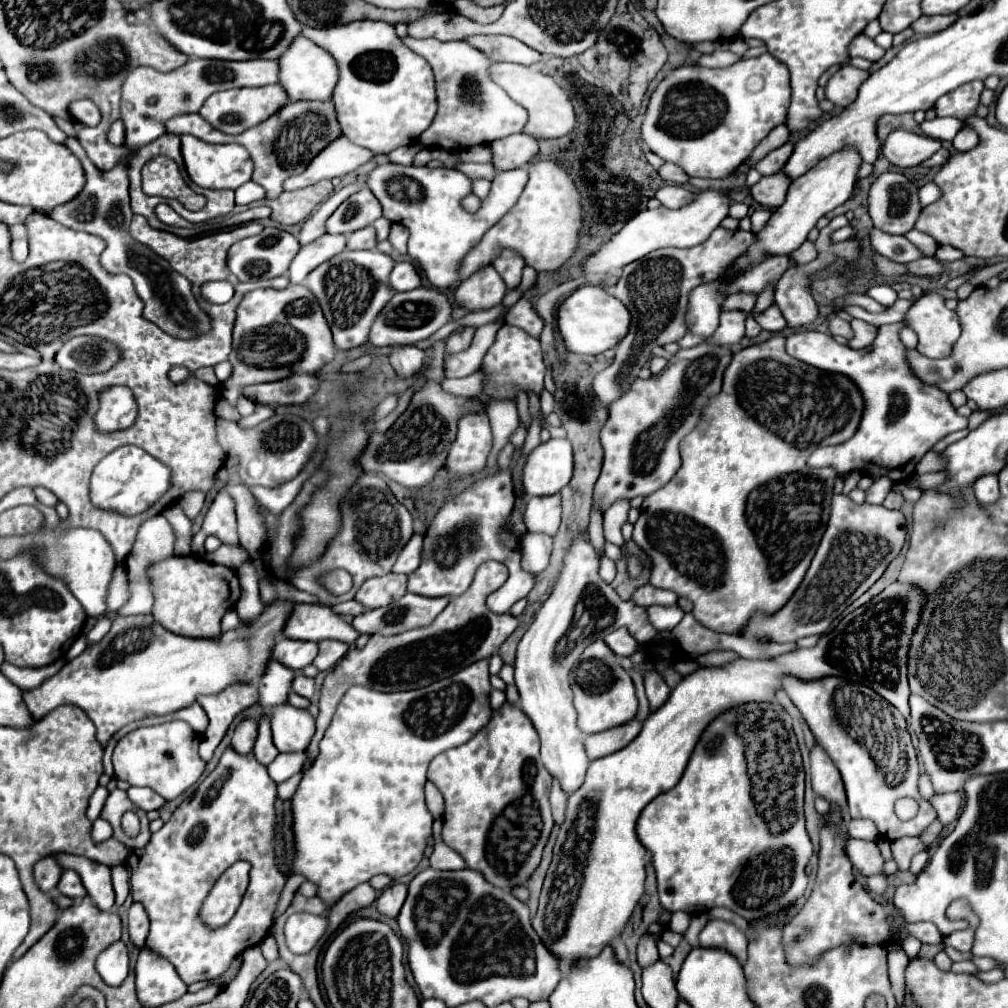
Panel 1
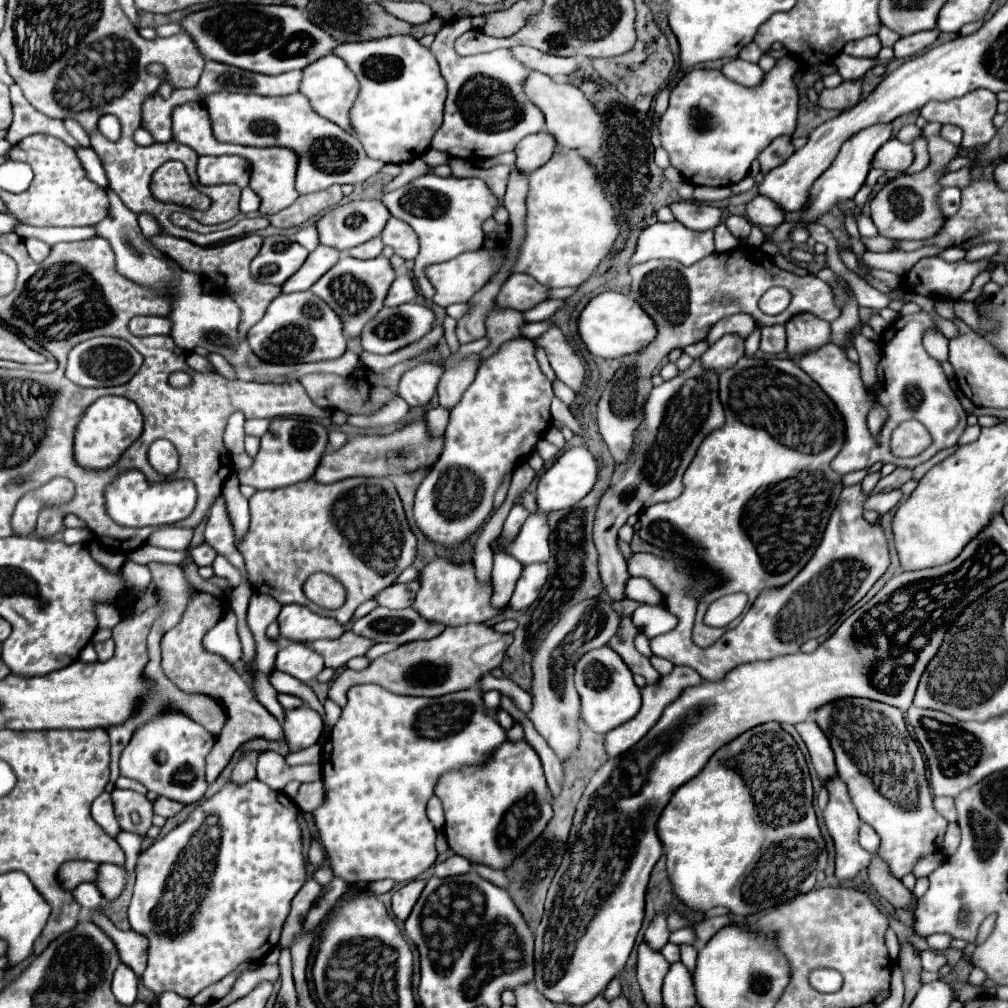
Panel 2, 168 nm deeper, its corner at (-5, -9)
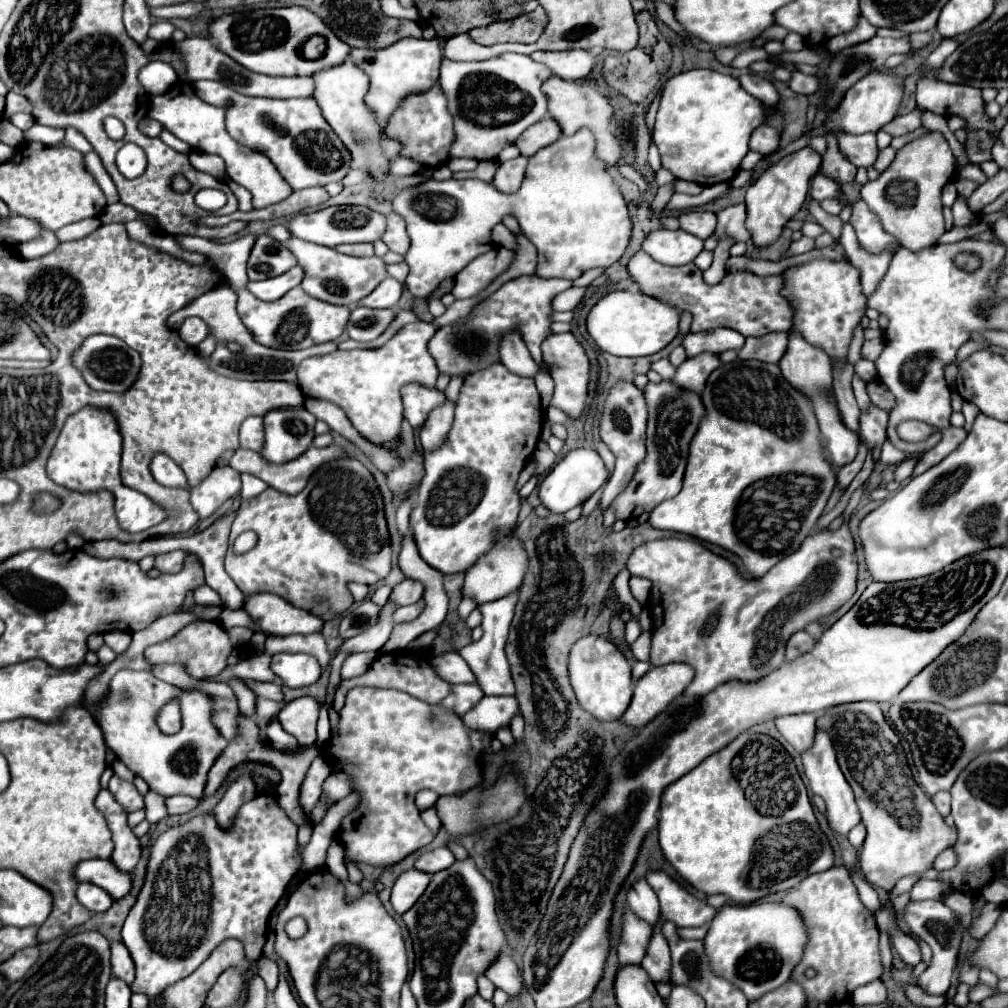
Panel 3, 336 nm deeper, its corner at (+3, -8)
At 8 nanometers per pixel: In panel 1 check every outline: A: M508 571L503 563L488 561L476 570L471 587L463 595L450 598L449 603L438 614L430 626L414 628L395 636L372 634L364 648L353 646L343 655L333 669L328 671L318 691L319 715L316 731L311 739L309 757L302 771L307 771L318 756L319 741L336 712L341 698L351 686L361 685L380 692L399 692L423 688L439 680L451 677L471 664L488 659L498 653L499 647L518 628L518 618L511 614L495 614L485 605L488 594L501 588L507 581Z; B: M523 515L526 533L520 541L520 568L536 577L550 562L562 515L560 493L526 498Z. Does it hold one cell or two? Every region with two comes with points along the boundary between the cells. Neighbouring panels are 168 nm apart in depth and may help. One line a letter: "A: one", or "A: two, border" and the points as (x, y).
A: one
B: two, border (526, 533), (540, 532), (553, 537)

